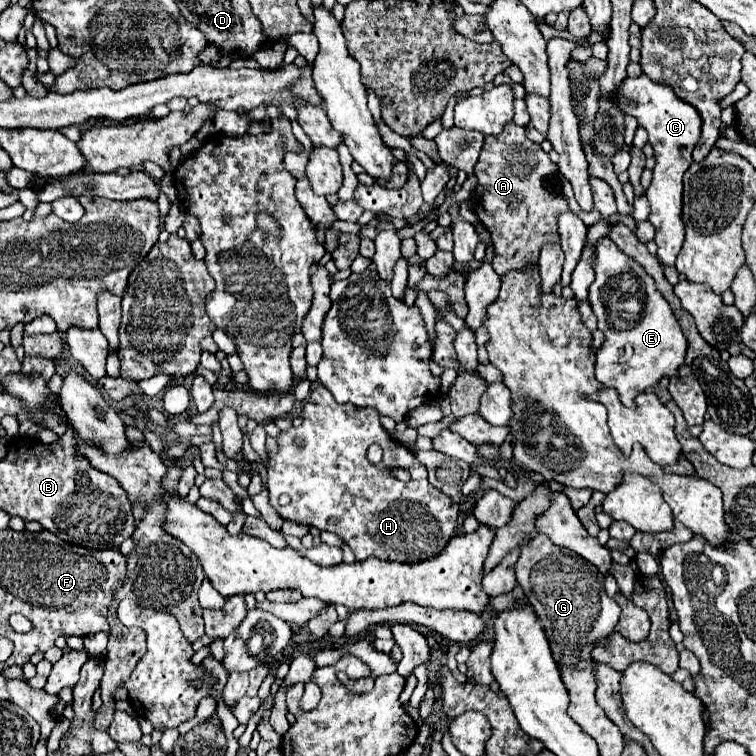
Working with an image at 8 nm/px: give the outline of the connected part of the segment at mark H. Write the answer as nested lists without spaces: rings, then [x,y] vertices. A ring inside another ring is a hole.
[[[317,385],[317,389],[313,389],[305,401],[305,417],[301,425],[283,431],[277,439],[279,451],[269,455],[269,503],[283,519],[339,535],[353,549],[357,561],[363,561],[371,555],[377,559],[399,563],[427,561],[431,557],[437,557],[455,535],[459,523],[459,507],[427,481],[427,467],[421,465],[405,445],[393,441],[379,419],[381,415],[375,413],[375,409],[339,405],[323,385]],[[295,439],[301,439],[303,445],[297,447]],[[371,443],[379,443],[383,447],[383,459],[379,465],[369,463],[365,455],[365,445]],[[389,467],[407,469],[411,473],[411,481],[401,483],[393,479],[391,475],[387,475]],[[281,495],[289,497],[287,505],[281,505]]]

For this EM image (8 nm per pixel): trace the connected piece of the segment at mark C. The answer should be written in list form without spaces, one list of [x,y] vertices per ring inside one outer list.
[[[647,75],[637,79],[625,79],[617,91],[617,103],[625,115],[633,115],[639,119],[639,125],[647,129],[649,143],[655,151],[655,169],[653,181],[645,191],[651,203],[649,221],[655,227],[655,243],[657,243],[657,257],[663,265],[673,267],[683,245],[683,173],[691,165],[691,151],[699,141],[703,119],[693,105],[679,99],[669,85],[653,83]]]

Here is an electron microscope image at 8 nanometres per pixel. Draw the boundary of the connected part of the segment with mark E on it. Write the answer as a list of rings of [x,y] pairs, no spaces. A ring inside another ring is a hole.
[[[609,237],[597,243],[595,273],[597,277],[589,287],[589,305],[593,307],[599,329],[605,335],[603,345],[597,351],[595,377],[605,387],[617,389],[623,403],[627,407],[633,407],[639,393],[655,387],[663,377],[675,377],[679,373],[679,367],[685,363],[687,355],[687,337],[683,335],[669,303],[657,291],[655,281],[637,261],[629,259],[623,251],[619,251],[619,247],[609,241]],[[629,297],[637,297],[641,301],[641,313],[637,313],[641,317],[637,317],[631,327],[621,331],[613,325],[613,321],[617,317],[625,317],[629,321],[629,315],[623,315],[625,309],[621,309],[621,303]]]

